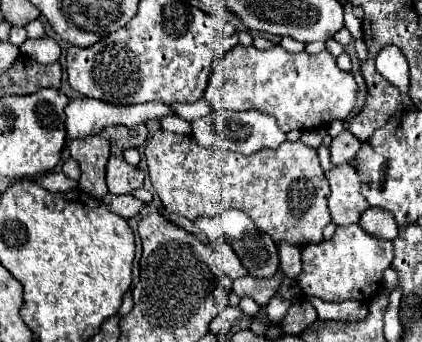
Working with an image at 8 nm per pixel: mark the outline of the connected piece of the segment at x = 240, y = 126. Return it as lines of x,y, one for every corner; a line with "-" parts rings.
213,110
205,118
199,118
193,122
193,138
203,148
255,154
257,150
263,150
263,148
277,148
281,142
287,140
287,134
277,126
277,120
273,116
257,110
245,110
245,112

